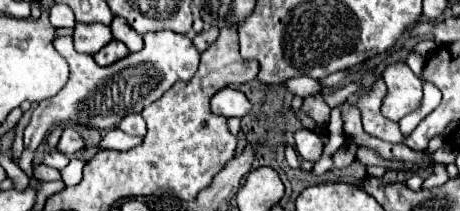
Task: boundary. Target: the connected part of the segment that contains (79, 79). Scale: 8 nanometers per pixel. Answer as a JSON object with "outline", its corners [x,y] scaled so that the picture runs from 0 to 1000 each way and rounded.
{"outline":[[[350,142],[350,152],[324,152],[311,171],[315,227],[298,256],[280,256],[272,284],[259,284],[241,313],[211,313],[202,265],[172,256],[159,227],[154,171],[120,180],[120,237],[146,284],[154,322],[150,389],[141,417],[124,436],[124,455],[102,464],[85,483],[85,502],[72,521],[67,578],[59,588],[50,626],[50,682],[54,711],[46,749],[37,758],[37,787],[67,844],[72,834],[72,720],[93,673],[93,654],[107,635],[111,607],[120,607],[133,578],[176,578],[211,616],[228,616],[241,597],[254,597],[267,550],[285,531],[307,531],[315,502],[346,474],[380,389],[389,379],[415,379],[433,313],[433,246],[420,218],[420,199],[402,161],[385,161],[376,142]]]}

